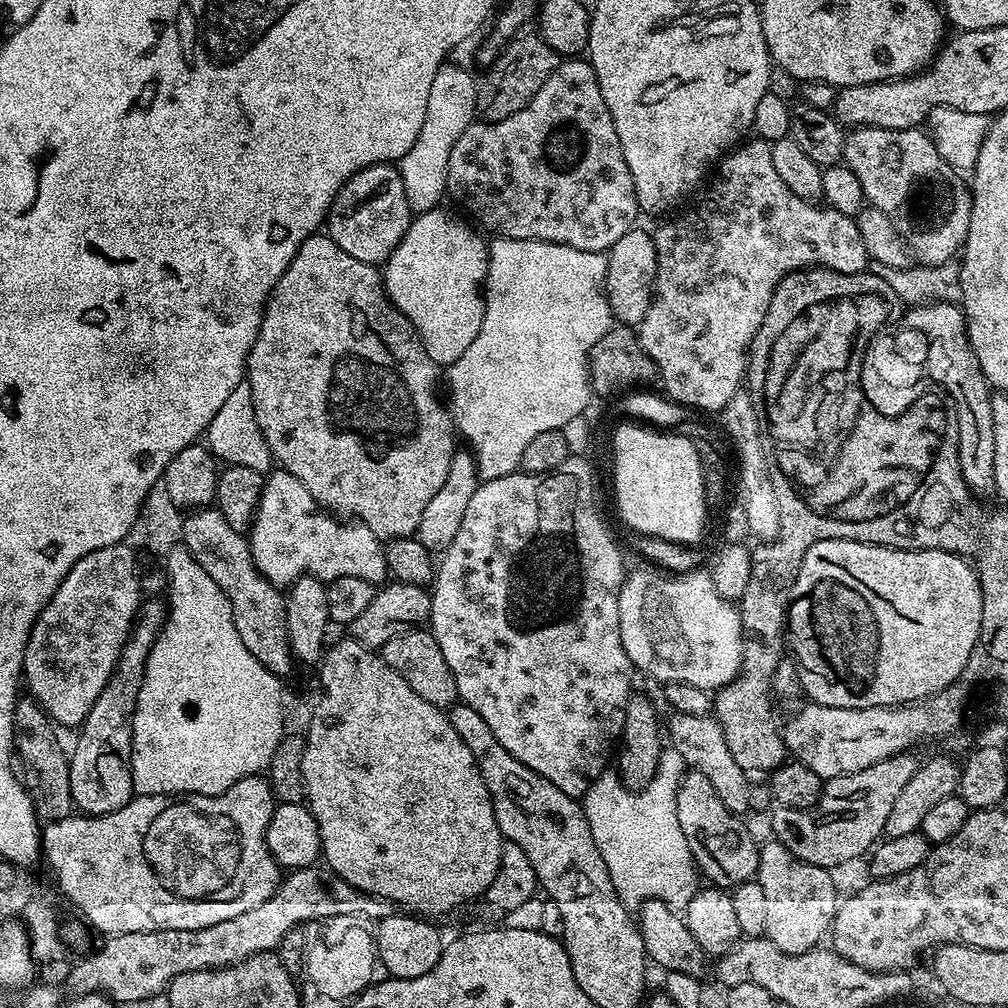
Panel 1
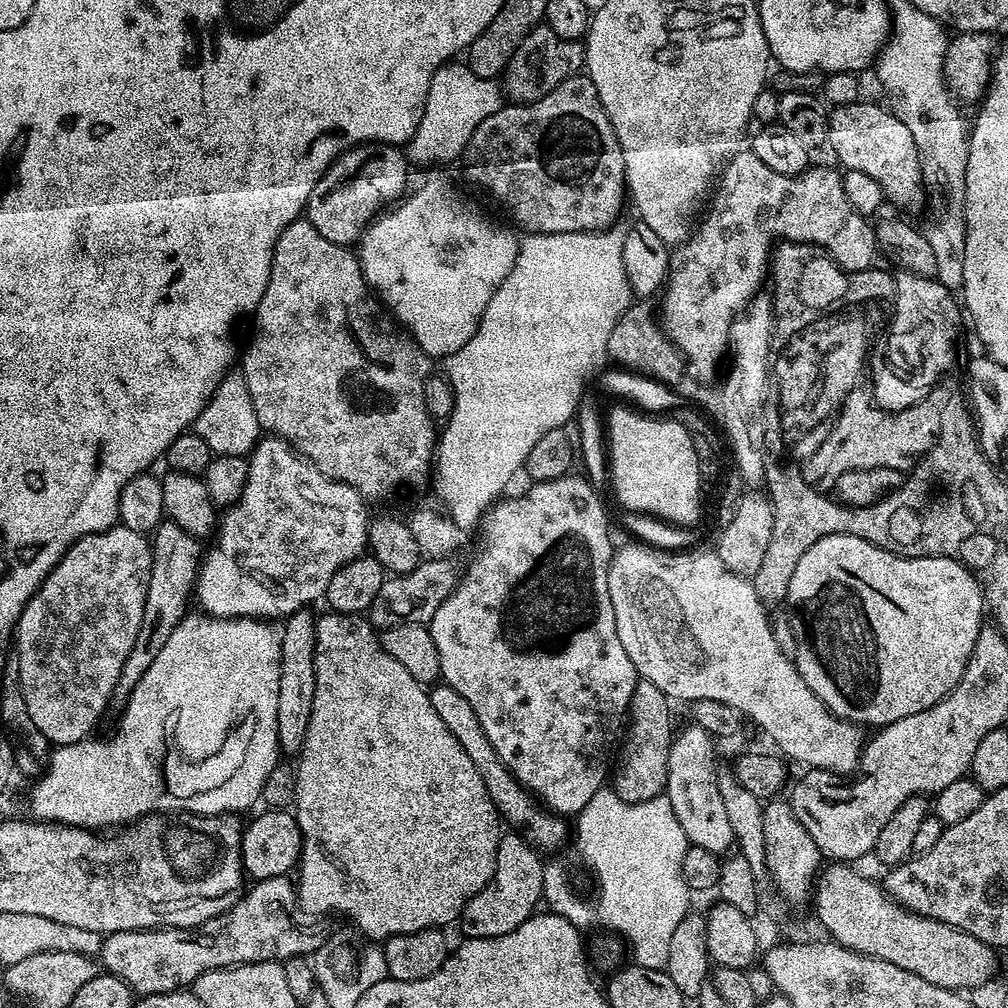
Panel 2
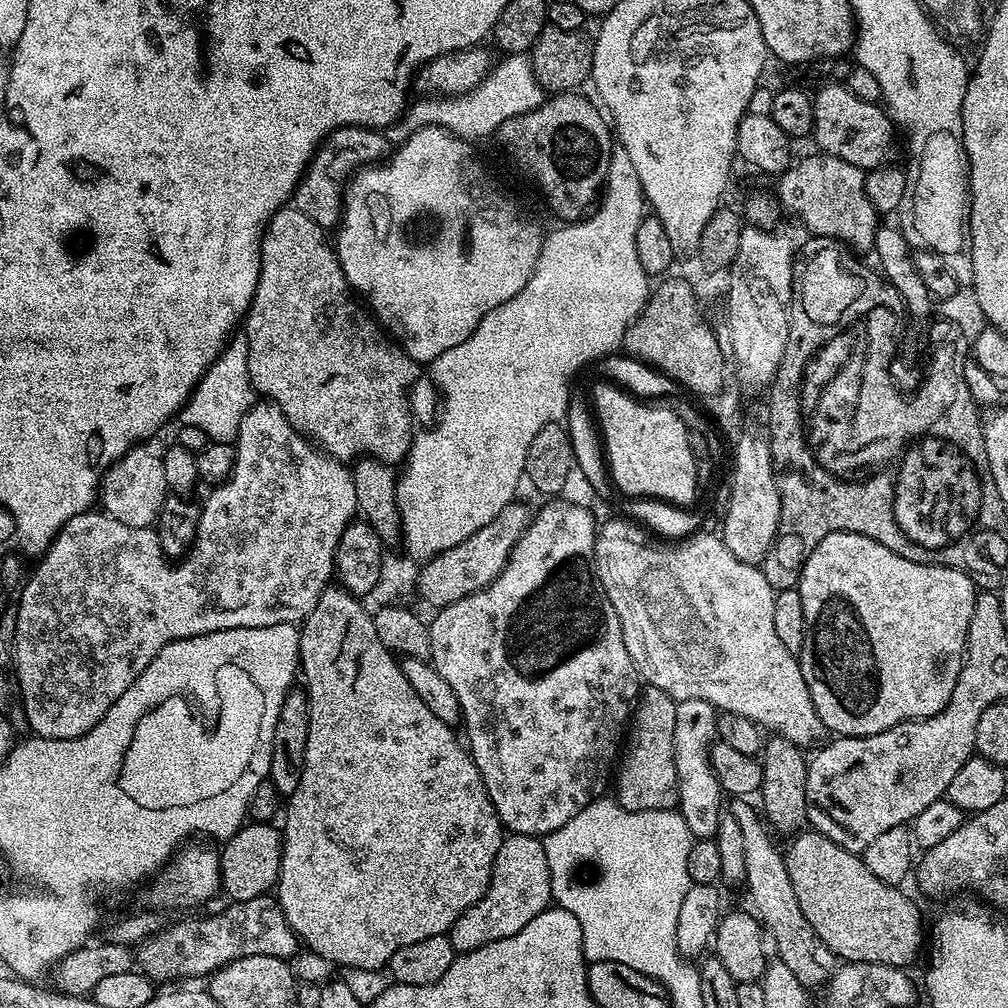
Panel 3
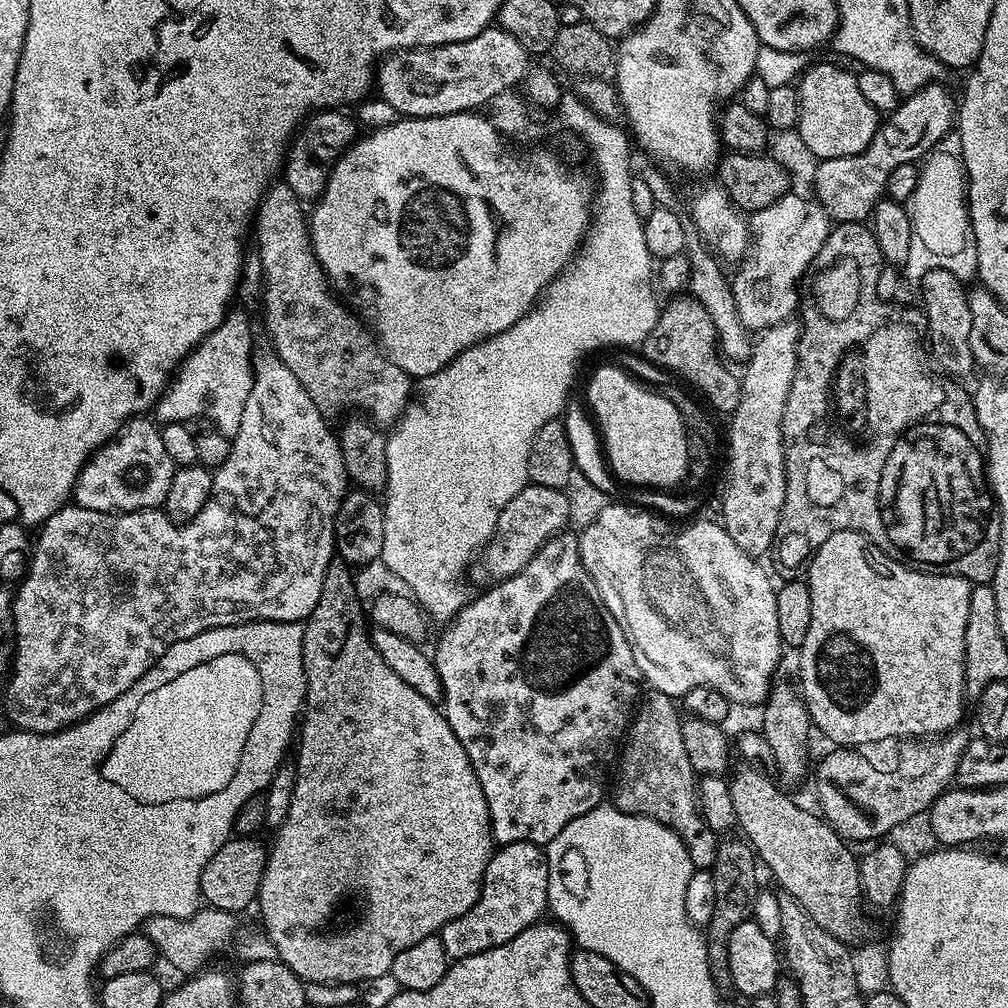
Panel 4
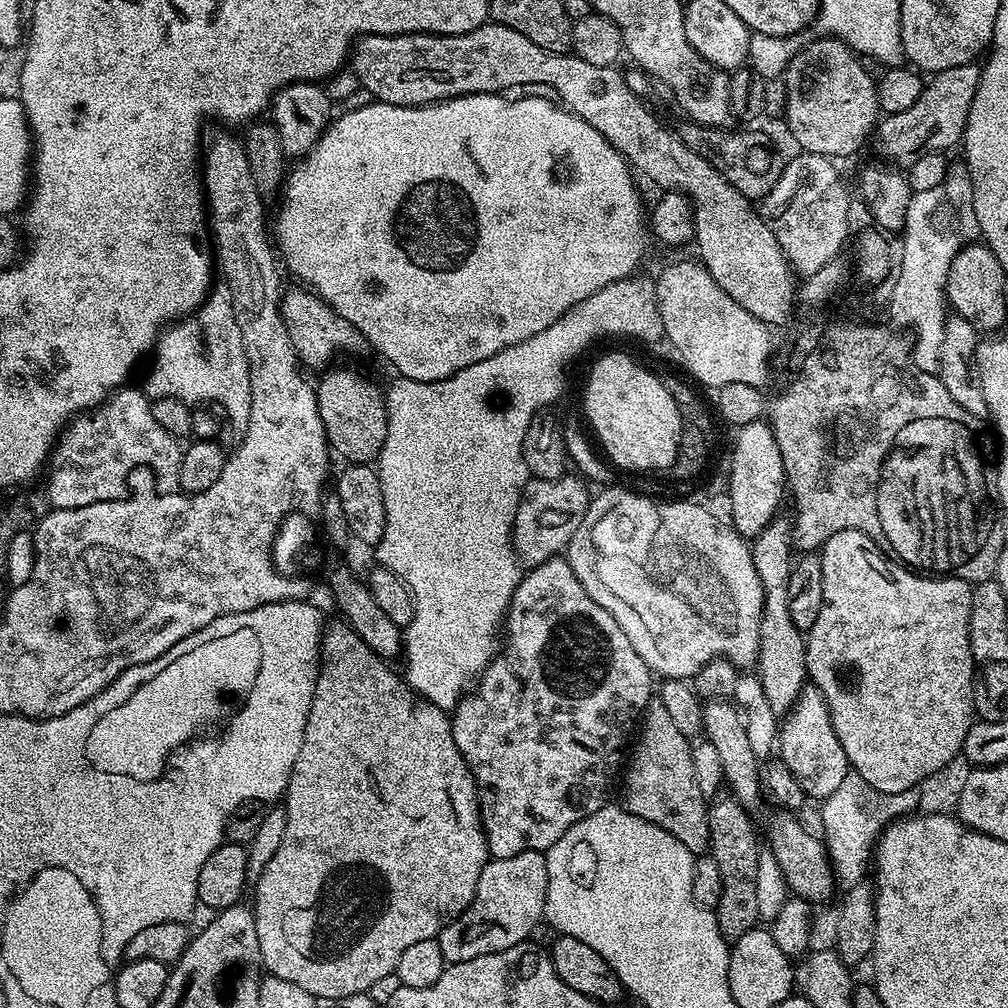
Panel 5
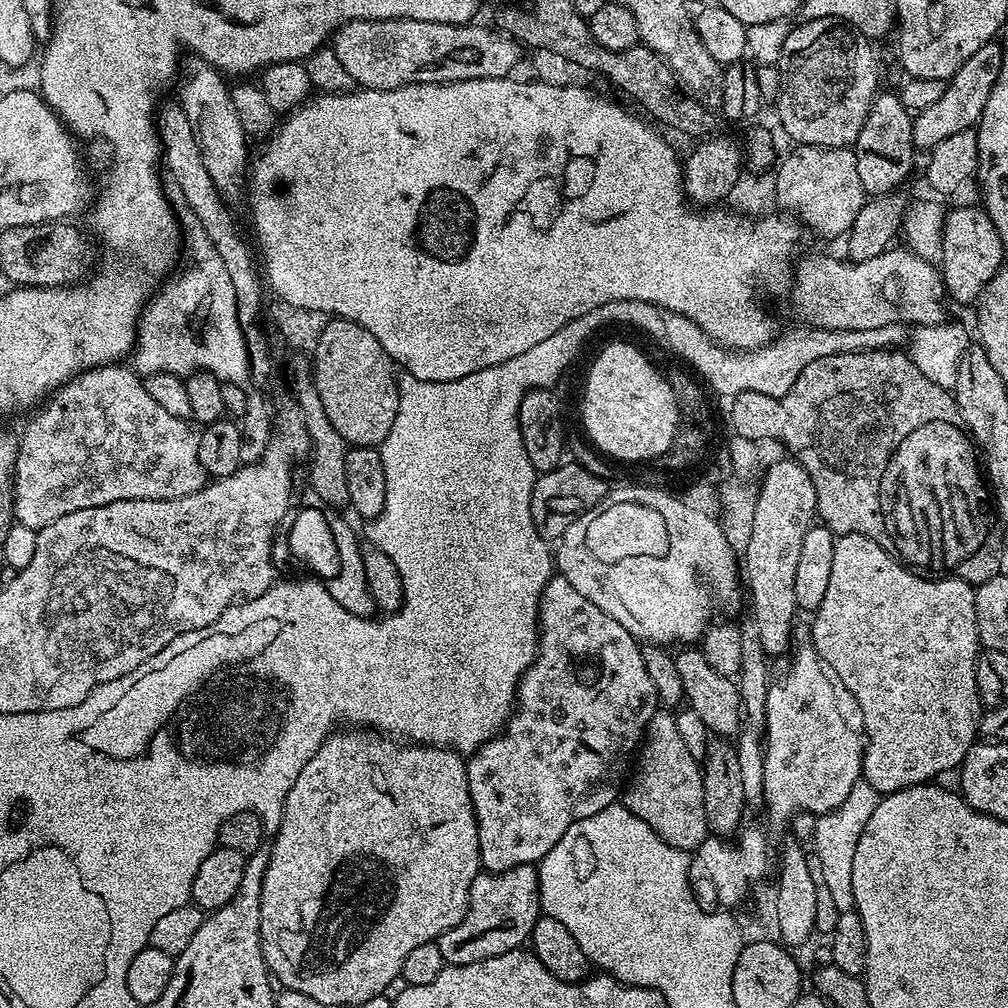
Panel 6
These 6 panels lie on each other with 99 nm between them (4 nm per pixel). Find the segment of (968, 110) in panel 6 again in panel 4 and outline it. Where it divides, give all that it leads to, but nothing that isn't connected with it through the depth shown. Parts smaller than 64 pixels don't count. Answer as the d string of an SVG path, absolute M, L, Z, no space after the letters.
M943 83L928 84L905 95L895 112L881 119L870 146L862 154L821 160L816 168L815 199L833 221L867 221L885 195L890 174L899 164L916 164L937 147L958 120L958 100Z

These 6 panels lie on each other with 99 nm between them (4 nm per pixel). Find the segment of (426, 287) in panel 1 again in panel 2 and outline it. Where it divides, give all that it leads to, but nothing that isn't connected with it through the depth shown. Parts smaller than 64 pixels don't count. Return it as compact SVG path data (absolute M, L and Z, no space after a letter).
M436 170L429 172L432 173L430 173L416 189L413 187L403 199L381 212L380 215L368 225L368 228L358 241L358 259L360 261L360 268L364 271L365 282L368 283L369 289L374 290L375 295L383 301L387 311L403 325L408 335L418 342L420 349L427 354L429 358L443 358L454 354L458 350L462 350L462 346L466 346L466 342L470 342L470 338L480 326L480 318L484 315L490 298L496 293L497 286L507 278L510 274L510 270L516 264L516 255L520 249L520 240L518 236L515 236L517 233L513 231L511 227L508 227L509 229L503 228L502 225L495 224L492 220L487 220L482 213L471 212L471 210L456 197L456 192L448 185L446 177L439 176L439 174L436 173L439 171Z

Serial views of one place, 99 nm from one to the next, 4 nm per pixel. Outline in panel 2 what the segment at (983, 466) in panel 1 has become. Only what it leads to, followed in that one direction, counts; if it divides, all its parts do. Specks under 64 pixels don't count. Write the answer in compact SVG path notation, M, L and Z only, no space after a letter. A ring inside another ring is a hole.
M897 271L894 276L896 287L895 311L890 319L890 331L894 334L905 333L910 323L928 323L929 337L927 349L932 360L952 360L956 356L956 335L959 334L962 308L954 297L953 289L947 288L941 280L930 276L919 276L913 272ZM896 278L896 279L895 279Z

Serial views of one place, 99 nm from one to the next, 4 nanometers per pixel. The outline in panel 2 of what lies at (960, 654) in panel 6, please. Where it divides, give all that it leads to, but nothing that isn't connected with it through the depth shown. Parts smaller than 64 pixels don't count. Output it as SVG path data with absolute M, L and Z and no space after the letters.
M834 534L814 542L802 558L798 558L798 566L794 566L794 574L790 578L790 590L786 601L796 613L791 613L792 629L796 632L796 655L794 663L800 677L814 690L814 694L840 720L849 720L851 724L883 726L890 722L898 722L898 718L906 718L909 714L918 714L930 706L934 706L962 678L966 670L966 662L978 642L978 634L985 627L986 605L984 592L976 577L957 560L945 556L901 556L888 552L885 548L874 546L857 536Z

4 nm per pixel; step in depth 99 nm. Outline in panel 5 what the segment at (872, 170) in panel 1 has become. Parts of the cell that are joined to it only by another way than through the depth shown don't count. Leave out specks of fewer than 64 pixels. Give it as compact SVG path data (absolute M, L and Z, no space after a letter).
M816 38L813 42L805 43L804 48L798 54L794 54L794 58L788 63L788 69L783 74L784 85L786 86L786 110L784 116L786 121L788 120L788 128L792 131L792 136L796 139L797 149L813 152L819 156L826 156L829 158L837 158L836 156L852 156L864 143L867 142L868 136L873 135L874 129L878 124L878 117L881 115L880 104L876 100L876 80L874 76L871 76L862 65L859 64L861 61L858 59L857 53L853 52L851 48L842 40L835 38Z

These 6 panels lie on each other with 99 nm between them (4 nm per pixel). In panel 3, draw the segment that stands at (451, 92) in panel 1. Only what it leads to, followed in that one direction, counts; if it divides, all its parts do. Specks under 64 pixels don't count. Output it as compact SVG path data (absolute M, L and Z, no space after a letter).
M514 52L503 57L504 61L493 67L476 88L469 92L462 92L450 96L435 98L420 98L407 109L406 121L409 129L418 128L445 128L469 142L477 142L484 136L484 132L495 133L501 124L510 118L526 114L534 106L532 88L534 77L532 75L532 57L523 52Z

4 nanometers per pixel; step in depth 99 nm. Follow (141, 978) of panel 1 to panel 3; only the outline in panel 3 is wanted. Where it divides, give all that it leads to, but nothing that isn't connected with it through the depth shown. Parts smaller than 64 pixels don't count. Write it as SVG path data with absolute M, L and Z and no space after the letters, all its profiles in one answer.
M265 894L249 900L238 900L227 905L217 916L200 916L197 920L182 920L178 924L169 923L145 938L141 944L135 945L134 960L139 971L145 976L151 976L153 981L172 980L175 976L211 977L222 966L247 956L269 956L279 960L291 961L298 951L296 935L290 930L286 918L282 914L280 904L275 895Z

